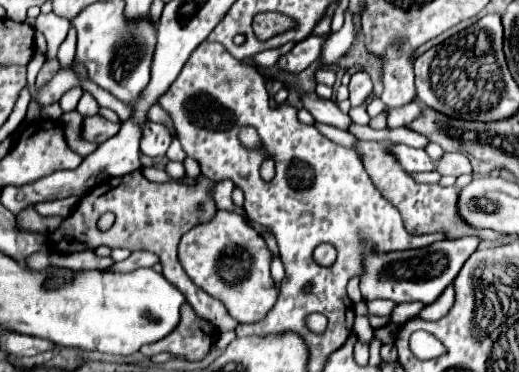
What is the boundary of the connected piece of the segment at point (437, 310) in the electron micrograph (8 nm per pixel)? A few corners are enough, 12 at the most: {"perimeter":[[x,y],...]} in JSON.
{"perimeter":[[453,286],[429,306],[423,306],[417,318],[439,320],[453,302]]}

